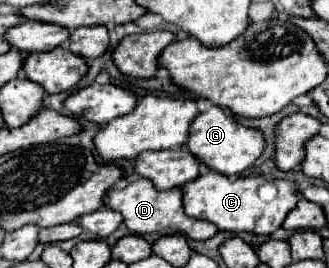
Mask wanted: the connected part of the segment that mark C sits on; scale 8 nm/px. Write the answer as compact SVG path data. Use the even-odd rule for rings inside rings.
M207 171L195 181L181 187L185 213L195 219L211 221L221 231L249 231L257 235L271 235L283 225L287 213L297 205L301 197L299 187L293 181L276 179L263 183L263 177L225 177L215 171Z

